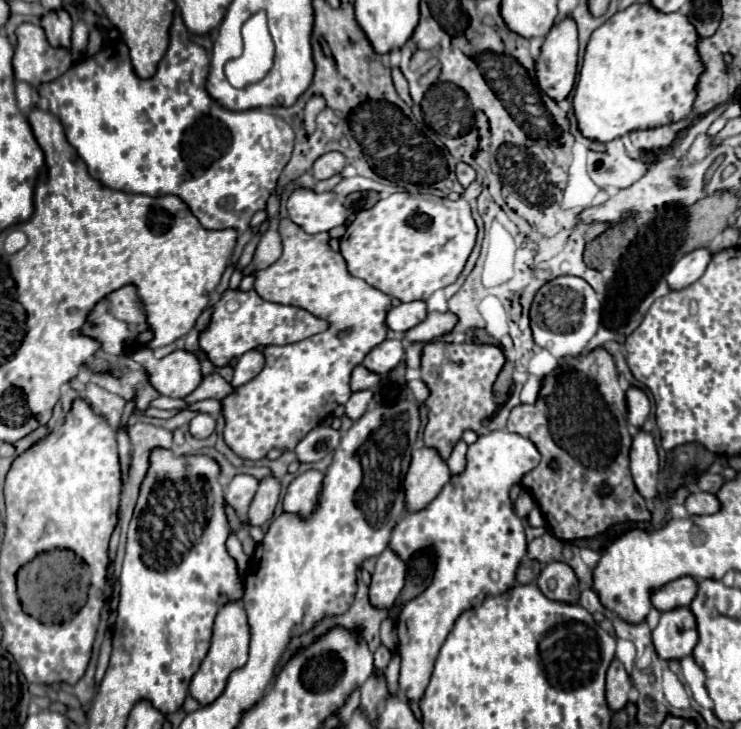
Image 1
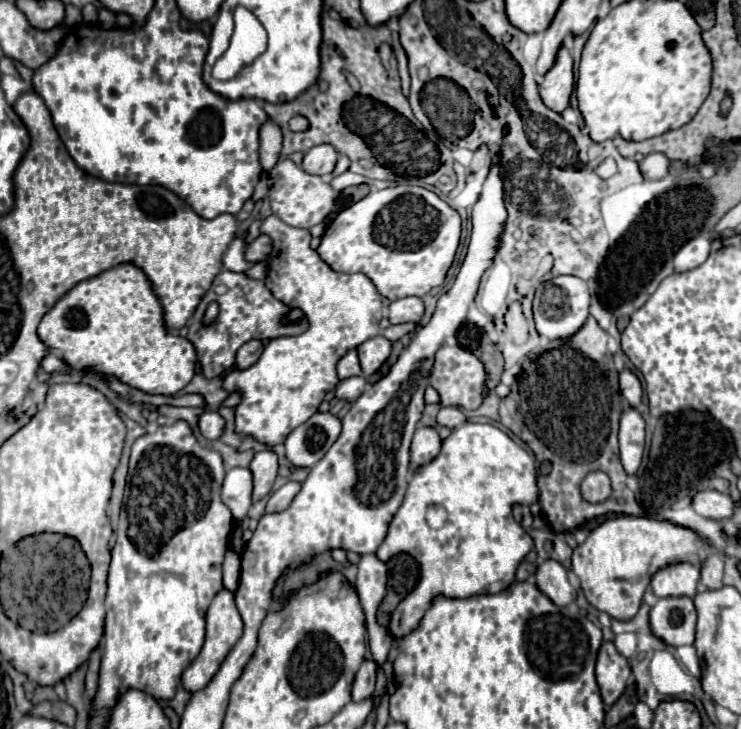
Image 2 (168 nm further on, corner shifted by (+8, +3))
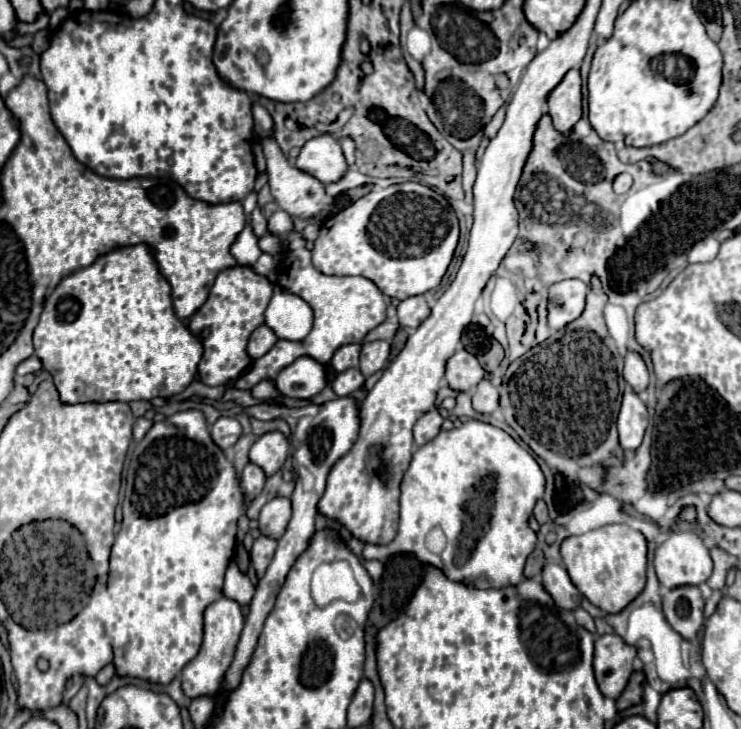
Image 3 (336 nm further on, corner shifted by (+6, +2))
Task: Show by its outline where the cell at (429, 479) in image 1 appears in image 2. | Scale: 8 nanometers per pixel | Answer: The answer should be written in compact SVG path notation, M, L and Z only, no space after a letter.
M418 426L414 432L412 448L410 448L410 466L418 468L418 466L432 462L432 458L436 458L440 452L440 442L442 440L440 440L436 428Z

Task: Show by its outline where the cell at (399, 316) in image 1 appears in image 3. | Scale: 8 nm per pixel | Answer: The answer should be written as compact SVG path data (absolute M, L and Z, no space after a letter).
M416 295L410 299L404 299L398 303L398 321L402 327L418 327L426 315L430 315L430 307L424 299L424 295Z

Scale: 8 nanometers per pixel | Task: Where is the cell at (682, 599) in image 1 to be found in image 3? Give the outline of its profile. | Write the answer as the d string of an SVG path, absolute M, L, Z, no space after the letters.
M690 507L684 509L680 515L682 521L678 523L678 527L672 529L670 537L656 549L654 569L656 569L660 585L666 589L676 589L676 587L686 587L686 585L698 587L700 583L704 583L710 577L712 559L708 555L708 549L706 549L702 537L696 533L694 517L696 517L694 509L690 509Z

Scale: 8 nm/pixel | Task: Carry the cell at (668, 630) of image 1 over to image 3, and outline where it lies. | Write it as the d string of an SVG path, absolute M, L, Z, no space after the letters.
M676 587L664 593L662 611L676 633L692 641L704 623L704 601L698 587Z

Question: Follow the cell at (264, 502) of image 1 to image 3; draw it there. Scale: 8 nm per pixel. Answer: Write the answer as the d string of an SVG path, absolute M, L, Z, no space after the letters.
M278 431L266 433L252 445L250 461L258 465L266 473L266 477L272 477L284 465L288 451L290 451L288 439L282 433Z

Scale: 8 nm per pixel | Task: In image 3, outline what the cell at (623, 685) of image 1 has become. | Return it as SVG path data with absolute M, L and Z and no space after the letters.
M616 633L602 635L594 643L594 675L604 697L618 699L630 675L636 649L626 645Z

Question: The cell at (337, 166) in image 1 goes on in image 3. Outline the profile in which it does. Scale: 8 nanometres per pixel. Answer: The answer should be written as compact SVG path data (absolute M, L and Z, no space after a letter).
M320 135L302 147L296 159L296 167L328 185L344 175L346 161L340 143L332 135Z

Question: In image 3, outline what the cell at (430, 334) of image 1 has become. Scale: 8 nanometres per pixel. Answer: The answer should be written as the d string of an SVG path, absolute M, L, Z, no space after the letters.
M384 321L382 325L378 325L374 331L370 331L370 333L366 335L366 341L376 341L376 339L392 341L398 329L400 329L400 325L396 325L396 323L390 323L390 321Z

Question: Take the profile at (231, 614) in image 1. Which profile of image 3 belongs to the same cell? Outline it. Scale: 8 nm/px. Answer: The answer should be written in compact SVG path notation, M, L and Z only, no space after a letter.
M220 597L218 601L210 603L204 611L204 643L200 647L200 653L182 669L182 689L184 693L194 699L200 695L214 695L224 679L224 673L228 671L234 651L240 639L240 633L244 629L244 615L240 609L240 603L228 597Z

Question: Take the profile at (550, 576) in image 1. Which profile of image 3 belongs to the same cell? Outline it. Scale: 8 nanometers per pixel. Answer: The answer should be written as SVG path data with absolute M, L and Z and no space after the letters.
M548 563L544 565L544 573L542 573L542 585L544 589L552 595L554 603L562 609L578 609L582 595L580 591L574 587L568 571L564 565L560 563Z

